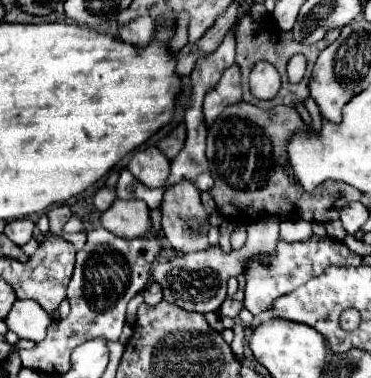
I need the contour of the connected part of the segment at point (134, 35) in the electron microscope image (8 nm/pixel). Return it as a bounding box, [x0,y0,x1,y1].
[119,16,153,46]

